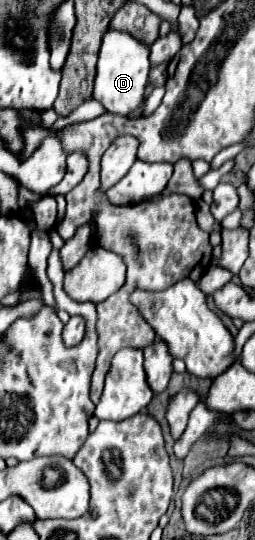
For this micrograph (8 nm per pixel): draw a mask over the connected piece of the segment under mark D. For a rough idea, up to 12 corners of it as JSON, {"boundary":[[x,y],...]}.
{"boundary":[[108,30],[94,100],[130,116],[142,108],[150,48]]}

